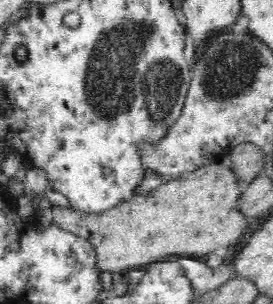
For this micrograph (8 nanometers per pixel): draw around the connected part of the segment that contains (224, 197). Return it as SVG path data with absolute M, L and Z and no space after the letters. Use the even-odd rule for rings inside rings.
M213 160L196 170L150 189L140 197L130 198L108 210L87 213L62 210L53 206L53 220L64 230L88 238L97 247L99 268L118 272L162 262L174 254L202 256L210 252L225 253L248 236L251 219L238 207L246 184L225 160Z

